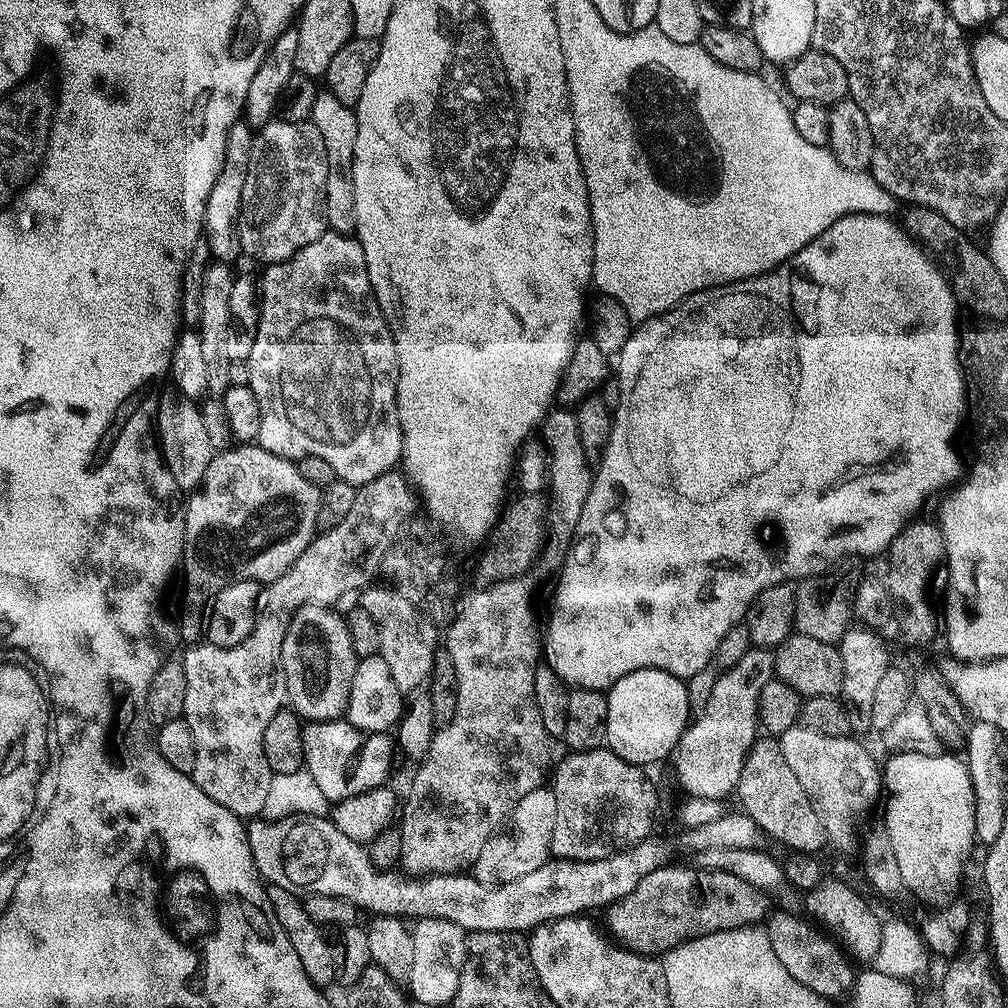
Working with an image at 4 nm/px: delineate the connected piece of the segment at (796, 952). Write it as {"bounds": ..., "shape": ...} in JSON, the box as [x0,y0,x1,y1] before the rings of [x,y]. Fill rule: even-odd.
{"bounds":[766,911,854,998],"shape":[[[769,911],[766,931],[770,946],[774,946],[774,954],[778,954],[778,962],[782,962],[782,966],[786,966],[786,970],[790,970],[790,974],[798,978],[798,982],[802,982],[802,986],[814,990],[820,996],[837,998],[843,992],[844,995],[851,993],[854,983],[853,965],[843,947],[835,939],[825,935],[819,927],[813,926],[807,919],[799,920],[800,918],[794,912]]]}

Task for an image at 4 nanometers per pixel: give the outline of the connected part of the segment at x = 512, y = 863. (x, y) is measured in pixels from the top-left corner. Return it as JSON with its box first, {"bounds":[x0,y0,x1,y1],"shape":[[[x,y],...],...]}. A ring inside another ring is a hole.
{"bounds":[474,786,558,884],"shape":[[[541,786],[530,790],[520,799],[512,809],[505,830],[497,831],[489,838],[486,846],[482,846],[482,854],[478,854],[474,865],[474,875],[478,882],[485,884],[504,884],[514,882],[524,874],[531,874],[534,870],[549,861],[552,846],[552,835],[556,829],[558,806],[556,796],[551,787]]]}

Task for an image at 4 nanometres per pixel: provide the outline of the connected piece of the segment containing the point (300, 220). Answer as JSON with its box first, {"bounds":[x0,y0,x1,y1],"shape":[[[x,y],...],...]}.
{"bounds":[238,118,327,265],"shape":[[[273,118],[259,129],[258,138],[252,142],[246,190],[242,190],[242,210],[238,227],[243,255],[264,260],[265,265],[281,264],[294,254],[298,254],[298,250],[310,246],[314,238],[321,236],[326,230],[324,203],[327,177],[326,145],[322,142],[322,134],[318,134],[318,130],[311,122],[295,124]]]}

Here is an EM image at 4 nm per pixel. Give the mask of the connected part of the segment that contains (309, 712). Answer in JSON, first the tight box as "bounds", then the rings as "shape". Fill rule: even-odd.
{"bounds":[280,604,358,722],"shape":[[[308,604],[298,609],[286,630],[286,638],[282,642],[280,665],[284,668],[284,681],[288,687],[287,703],[291,711],[308,722],[338,720],[348,710],[350,688],[358,657],[351,642],[351,630],[348,629],[347,619],[332,611],[336,610],[322,604]]]}

